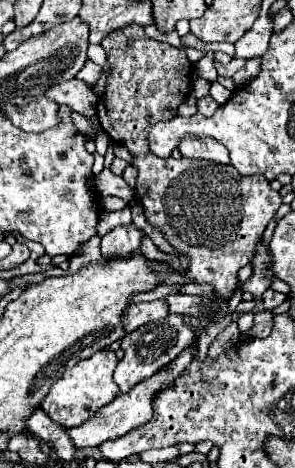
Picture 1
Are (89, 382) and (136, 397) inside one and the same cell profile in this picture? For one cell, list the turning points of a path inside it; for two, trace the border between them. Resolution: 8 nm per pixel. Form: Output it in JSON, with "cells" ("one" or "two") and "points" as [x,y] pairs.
{"cells":"two","points":[[66,429],[84,424],[85,420],[95,416],[103,406],[112,402],[121,393]]}

